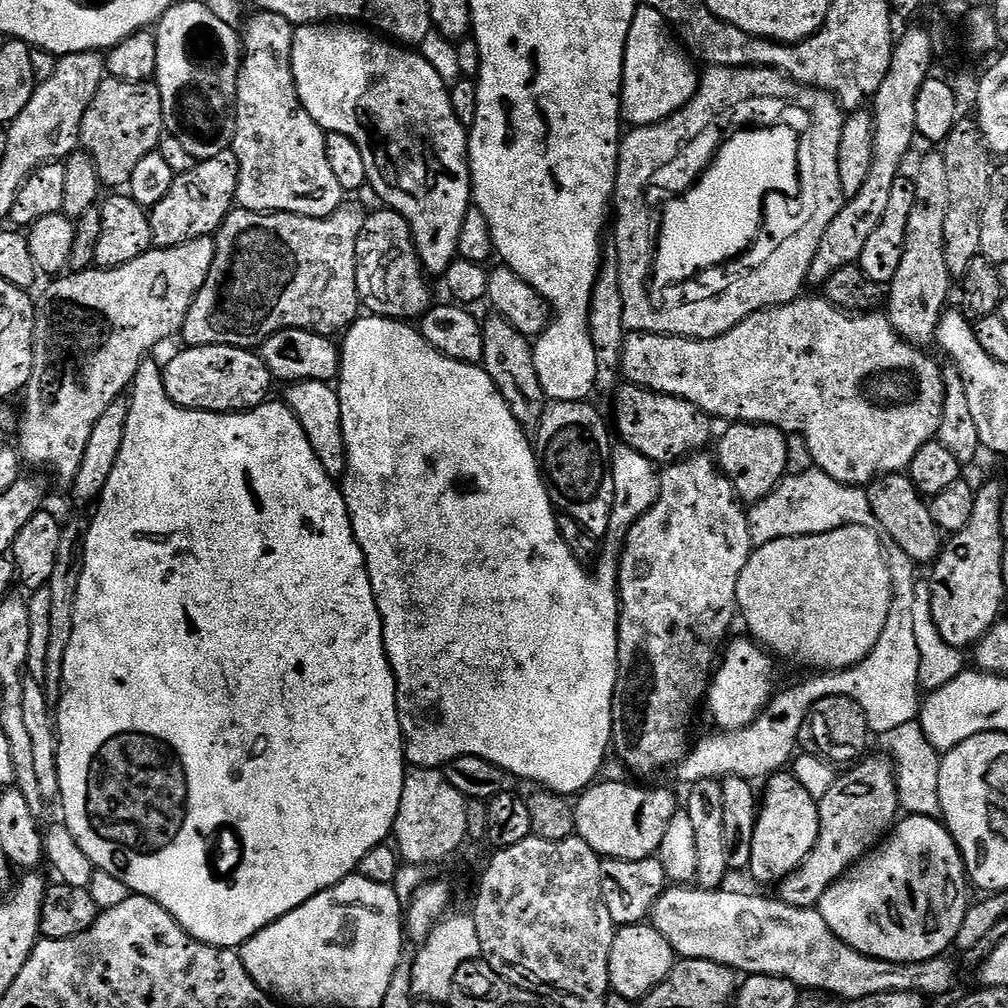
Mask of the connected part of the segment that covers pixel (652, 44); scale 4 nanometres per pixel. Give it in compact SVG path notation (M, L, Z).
M647 6L637 8L626 38L624 81L620 87L620 111L629 125L657 124L682 110L694 98L701 73L674 35L662 13Z

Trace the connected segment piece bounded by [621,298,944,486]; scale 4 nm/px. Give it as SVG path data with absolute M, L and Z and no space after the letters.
M797 298L788 304L779 304L776 308L753 311L744 321L738 322L726 334L715 336L709 340L695 340L689 336L668 336L664 332L628 332L624 337L624 348L621 350L622 376L629 384L640 388L649 388L651 392L661 392L667 396L677 396L694 406L698 406L709 417L723 422L743 422L746 424L772 424L785 434L802 432L806 444L813 455L815 467L830 474L830 478L838 478L843 484L867 486L880 476L888 476L891 472L904 472L908 464L918 454L922 446L937 439L942 422L942 406L944 405L944 373L941 365L936 365L927 356L923 347L904 340L894 330L887 315L876 310L864 310L859 314L836 308L823 298L804 300Z

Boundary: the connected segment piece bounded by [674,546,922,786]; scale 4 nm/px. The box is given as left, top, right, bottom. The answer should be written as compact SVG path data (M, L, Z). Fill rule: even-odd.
M889 547L887 554L892 579L892 601L890 614L886 614L886 626L882 626L882 638L874 642L874 650L870 650L870 654L866 654L866 658L862 658L854 666L839 670L820 670L815 674L805 675L808 677L801 684L796 684L785 692L777 691L754 722L741 728L716 730L713 731L713 736L708 736L697 744L695 741L688 755L674 768L674 773L676 772L684 786L703 780L720 780L726 776L760 782L787 769L797 755L804 719L815 704L822 702L822 698L841 696L858 702L862 714L866 714L869 733L877 737L919 717L922 689L918 680L919 652L913 625L918 565L901 548Z

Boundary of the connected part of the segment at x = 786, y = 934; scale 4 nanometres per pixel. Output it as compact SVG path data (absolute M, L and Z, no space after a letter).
M669 886L664 889L664 893L658 898L658 902L652 907L650 923L662 934L662 938L666 938L666 942L670 942L670 946L675 950L677 957L689 960L690 958L702 958L703 960L713 960L719 964L725 964L727 968L735 970L740 974L751 974L753 976L781 976L790 982L794 982L796 987L803 989L816 989L823 994L831 994L833 997L839 998L844 1002L861 1000L867 996L877 996L878 994L886 994L887 992L918 992L928 998L935 998L944 995L946 992L953 991L952 983L956 980L956 968L948 960L924 960L917 959L914 964L895 964L889 960L879 960L873 956L862 954L858 950L854 950L846 942L842 942L834 934L834 930L830 930L830 926L826 926L826 918L822 918L822 914L816 908L799 908L798 906L790 906L779 898L771 900L768 896L751 896L748 892L724 892L725 890L717 890L714 888L701 888L699 886Z

